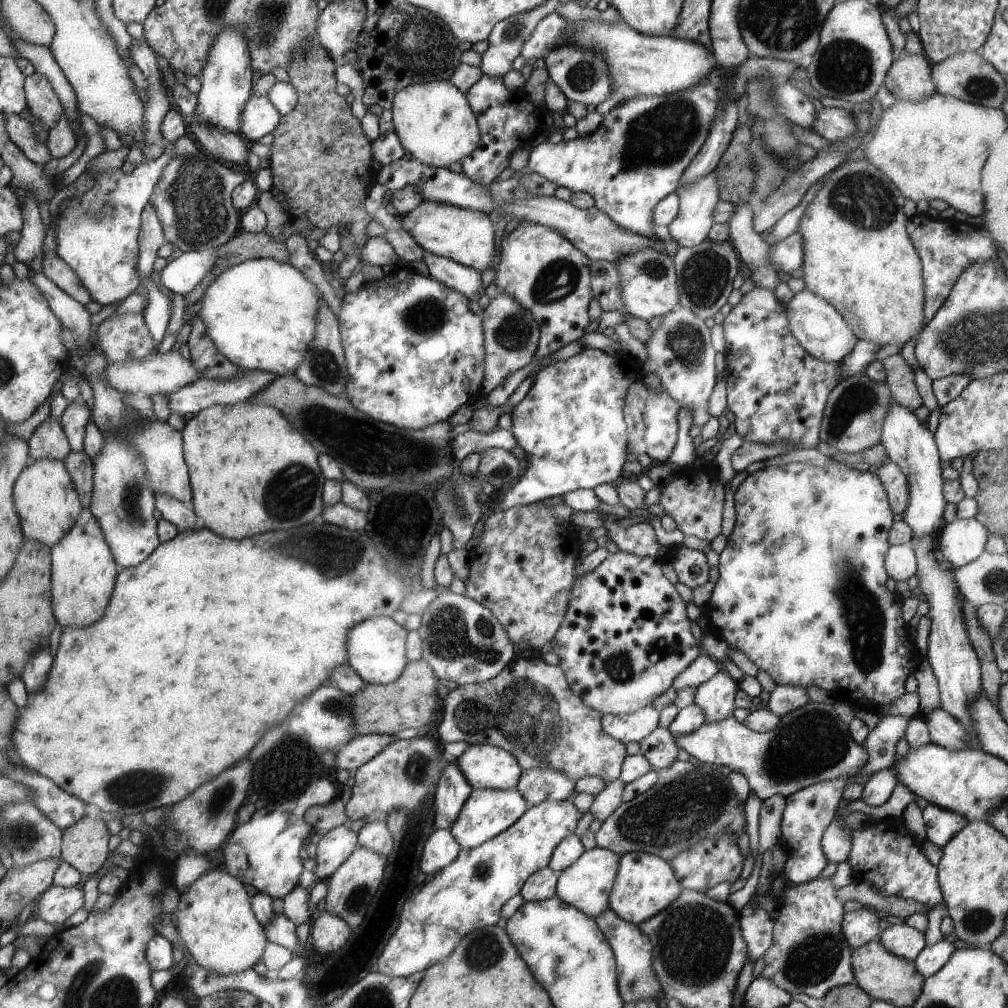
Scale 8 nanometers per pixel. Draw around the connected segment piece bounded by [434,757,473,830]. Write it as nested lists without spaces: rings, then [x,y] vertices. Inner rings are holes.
[[[450,757],[447,772],[435,792],[435,827],[450,830],[472,792],[472,785],[462,774],[457,759]]]

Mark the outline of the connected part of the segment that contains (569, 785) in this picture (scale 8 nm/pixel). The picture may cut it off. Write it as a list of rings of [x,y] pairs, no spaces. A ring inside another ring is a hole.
[[[531,768],[522,770],[516,788],[524,795],[530,806],[536,806],[544,800],[560,802],[567,800],[574,792],[576,781],[566,778],[554,768]]]

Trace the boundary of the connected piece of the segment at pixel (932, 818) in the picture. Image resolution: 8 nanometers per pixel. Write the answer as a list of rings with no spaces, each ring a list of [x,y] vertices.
[[[930,803],[923,810],[927,839],[944,848],[969,823],[968,818],[953,810]]]

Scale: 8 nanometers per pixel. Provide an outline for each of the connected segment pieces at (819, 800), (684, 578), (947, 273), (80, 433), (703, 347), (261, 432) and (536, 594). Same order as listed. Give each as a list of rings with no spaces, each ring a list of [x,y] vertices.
[[[849,778],[819,782],[786,797],[782,817],[781,844],[785,846],[788,860],[784,863],[782,876],[787,884],[806,884],[820,877],[829,863],[822,850],[821,838],[835,812],[844,803],[843,792]]]
[[[688,547],[678,548],[672,556],[672,566],[678,575],[679,582],[683,582],[688,588],[698,588],[706,584],[708,580],[708,562],[704,552]]]
[[[917,213],[907,222],[907,231],[919,256],[923,260],[923,276],[925,284],[925,325],[942,308],[944,301],[951,294],[960,274],[974,262],[992,262],[1001,257],[998,244],[992,234],[978,226],[970,226],[966,222],[957,221],[948,215],[935,213]]]
[[[80,397],[76,402],[69,402],[61,420],[64,428],[70,437],[74,451],[86,451],[86,434],[88,434],[88,425],[92,420],[93,413],[90,404]]]
[[[676,305],[674,310],[662,316],[662,324],[652,331],[650,340],[645,342],[648,358],[644,360],[644,372],[656,374],[668,394],[680,403],[680,408],[691,412],[692,424],[701,427],[712,418],[708,412],[708,402],[712,388],[716,386],[716,350],[710,344],[710,328],[704,321],[687,306]]]
[[[248,404],[214,405],[185,422],[183,456],[193,490],[192,507],[206,526],[224,538],[242,540],[266,530],[288,530],[320,519],[323,513],[322,486],[327,481],[319,465],[319,451],[308,442],[290,419],[271,406]]]
[[[541,501],[537,503],[527,504],[526,506],[513,506],[513,507],[510,507],[509,509],[504,509],[503,511],[494,510],[493,514],[490,514],[490,516],[488,516],[488,518],[484,520],[484,526],[482,526],[482,538],[480,538],[480,542],[478,542],[478,544],[476,544],[476,546],[474,546],[473,549],[469,550],[469,574],[468,574],[468,578],[466,578],[466,581],[465,581],[465,588],[466,588],[465,595],[468,598],[475,599],[476,602],[483,603],[485,607],[488,607],[488,610],[491,610],[495,614],[495,617],[499,619],[501,623],[503,623],[503,627],[504,627],[504,630],[507,631],[508,638],[511,639],[511,641],[516,646],[518,646],[522,651],[523,650],[538,650],[539,651],[540,648],[544,646],[544,644],[547,644],[549,641],[550,642],[552,641],[552,638],[555,637],[555,634],[559,632],[560,625],[562,625],[564,622],[564,617],[567,614],[567,608],[571,600],[572,586],[575,584],[574,568],[576,568],[576,560],[578,560],[578,556],[580,556],[580,548],[582,548],[582,538],[578,536],[578,530],[568,530],[568,526],[570,525],[571,524],[568,524],[568,522],[566,522],[564,526],[560,526],[558,524],[558,516],[554,514],[554,510],[552,510],[552,507],[544,506],[544,504],[542,504]]]

